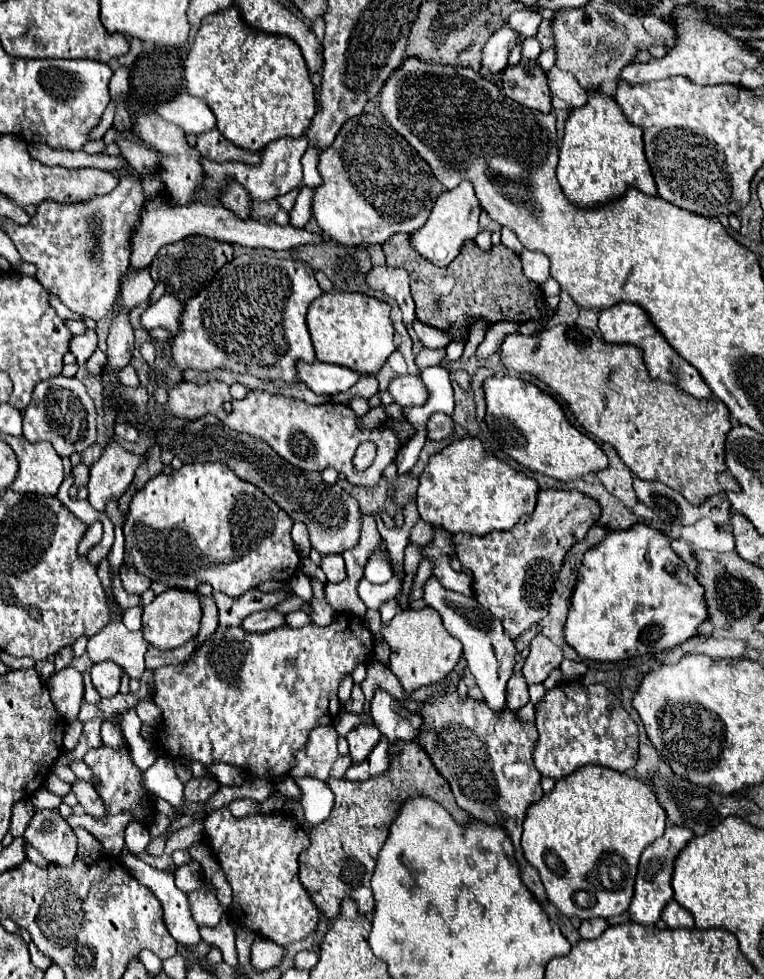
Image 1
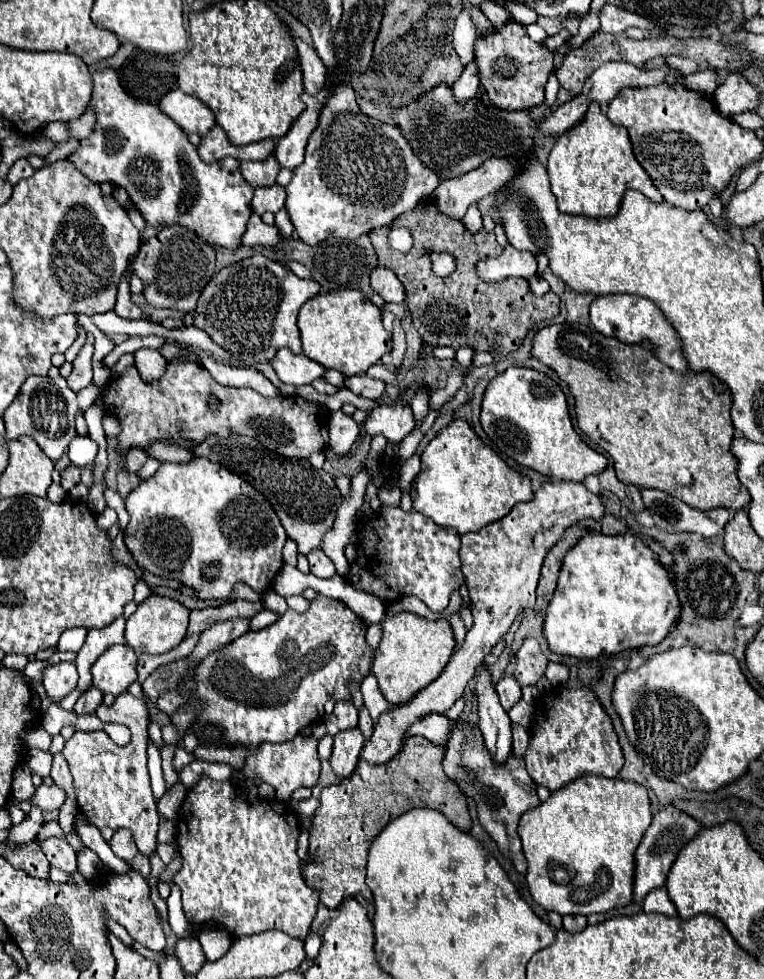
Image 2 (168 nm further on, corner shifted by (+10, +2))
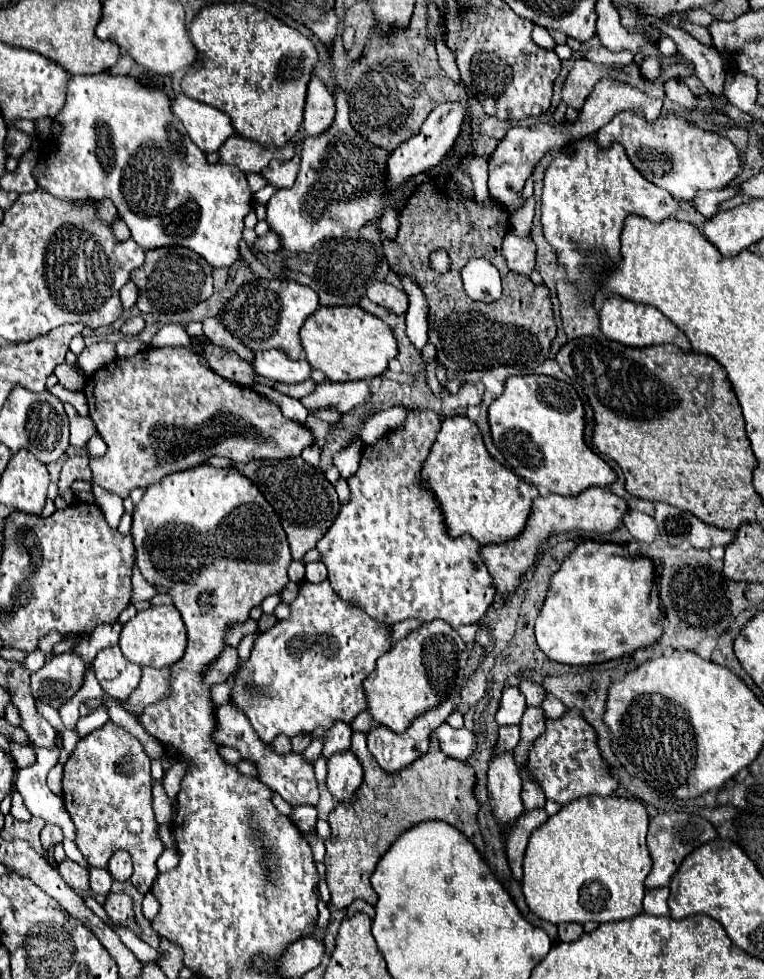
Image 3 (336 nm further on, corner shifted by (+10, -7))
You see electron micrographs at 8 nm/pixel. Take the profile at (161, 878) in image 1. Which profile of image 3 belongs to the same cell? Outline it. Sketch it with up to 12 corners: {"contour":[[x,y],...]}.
{"contour":[[35,749],[15,789],[33,817],[55,823],[75,841],[75,825],[45,779],[59,751]]}

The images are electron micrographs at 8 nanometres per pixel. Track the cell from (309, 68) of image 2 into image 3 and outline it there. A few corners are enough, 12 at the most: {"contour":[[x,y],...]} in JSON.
{"contour":[[313,75],[305,113],[305,135],[321,135],[335,119],[335,99]]}

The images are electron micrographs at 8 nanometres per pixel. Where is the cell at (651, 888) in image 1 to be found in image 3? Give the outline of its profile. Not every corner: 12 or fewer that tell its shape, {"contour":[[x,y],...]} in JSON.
{"contour":[[697,813],[649,823],[653,869],[645,887],[669,885],[681,861],[717,837]]}

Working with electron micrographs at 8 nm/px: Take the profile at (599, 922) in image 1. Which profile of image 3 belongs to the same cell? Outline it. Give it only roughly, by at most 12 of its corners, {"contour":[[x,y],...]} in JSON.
{"contour":[[561,923],[559,941],[577,941],[583,925]]}

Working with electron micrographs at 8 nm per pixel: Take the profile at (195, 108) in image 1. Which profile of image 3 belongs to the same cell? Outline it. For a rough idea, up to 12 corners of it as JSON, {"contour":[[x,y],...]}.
{"contour":[[173,99],[173,113],[205,153],[235,133],[227,113]]}

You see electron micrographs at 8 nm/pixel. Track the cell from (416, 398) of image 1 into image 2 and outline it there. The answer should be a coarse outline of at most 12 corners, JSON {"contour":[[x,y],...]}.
{"contour":[[365,374],[347,378],[347,388],[359,396],[379,400],[385,382]]}

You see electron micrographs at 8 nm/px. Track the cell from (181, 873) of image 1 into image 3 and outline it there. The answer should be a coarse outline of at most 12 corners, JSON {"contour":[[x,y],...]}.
{"contour":[[145,893],[143,915],[153,921],[159,911],[157,899]]}

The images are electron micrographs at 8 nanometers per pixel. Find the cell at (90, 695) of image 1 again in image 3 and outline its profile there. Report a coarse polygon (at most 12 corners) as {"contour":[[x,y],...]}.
{"contour":[[105,723],[65,763],[63,803],[89,865],[133,859],[147,893],[165,851],[151,761]]}

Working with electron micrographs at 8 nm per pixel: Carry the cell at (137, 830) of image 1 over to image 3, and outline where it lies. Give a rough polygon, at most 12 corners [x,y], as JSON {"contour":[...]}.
{"contour":[[115,851],[107,871],[127,881],[133,871],[129,853]]}

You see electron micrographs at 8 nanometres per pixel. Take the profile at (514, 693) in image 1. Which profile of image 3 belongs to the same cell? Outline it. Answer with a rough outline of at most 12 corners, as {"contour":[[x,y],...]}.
{"contour":[[505,687],[495,721],[519,725],[527,705],[517,687]]}

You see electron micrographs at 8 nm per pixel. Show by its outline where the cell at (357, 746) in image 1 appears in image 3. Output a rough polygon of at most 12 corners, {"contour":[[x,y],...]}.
{"contour":[[351,751],[327,761],[327,789],[337,803],[351,803],[363,769]]}

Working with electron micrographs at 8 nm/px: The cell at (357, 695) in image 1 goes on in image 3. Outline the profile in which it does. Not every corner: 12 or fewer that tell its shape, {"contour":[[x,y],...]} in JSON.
{"contour":[[335,723],[323,735],[323,757],[347,751],[351,727]]}

